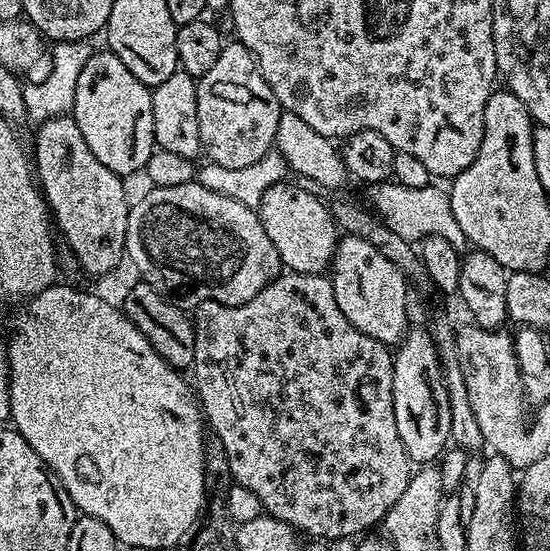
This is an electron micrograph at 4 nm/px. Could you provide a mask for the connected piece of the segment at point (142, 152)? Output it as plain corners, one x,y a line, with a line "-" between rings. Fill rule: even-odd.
110,50
92,51
91,57
81,66
81,74
77,78
77,86
73,90
73,115
77,126
81,130
85,143
93,155
109,166
119,176
130,178
134,172
142,173
147,167
152,152
157,145
153,134
153,102
151,101
151,88
142,84
137,77
113,54

